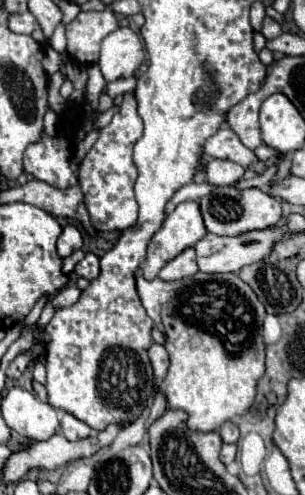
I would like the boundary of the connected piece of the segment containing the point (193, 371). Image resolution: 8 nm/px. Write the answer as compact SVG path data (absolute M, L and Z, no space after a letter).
M142 272L134 274L140 300L166 336L170 368L162 390L172 410L186 412L192 432L214 432L224 422L246 412L256 396L256 382L264 374L262 322L264 306L238 274L204 274L164 282L148 282Z

